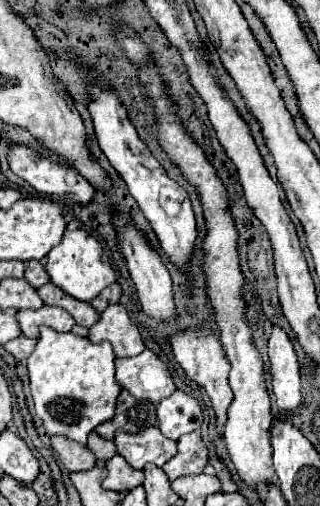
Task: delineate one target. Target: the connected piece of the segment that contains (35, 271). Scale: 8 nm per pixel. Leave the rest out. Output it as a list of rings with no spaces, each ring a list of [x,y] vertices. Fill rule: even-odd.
[[[39,260],[27,262],[27,268],[25,268],[25,280],[31,282],[33,288],[39,288],[39,286],[47,284],[47,282],[49,282],[49,274],[45,272],[43,262],[39,262]]]

